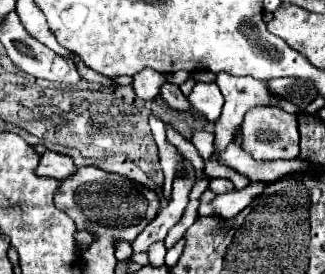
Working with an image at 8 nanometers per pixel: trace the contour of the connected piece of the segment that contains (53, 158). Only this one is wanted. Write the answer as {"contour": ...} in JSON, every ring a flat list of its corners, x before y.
{"contour":[[46,150,40,156,40,164,36,168,38,176,56,178,56,180,64,180,64,178,72,176,74,172,76,172,76,166,74,166,74,162,72,162,70,156,56,154,56,152,50,152,50,150]]}

